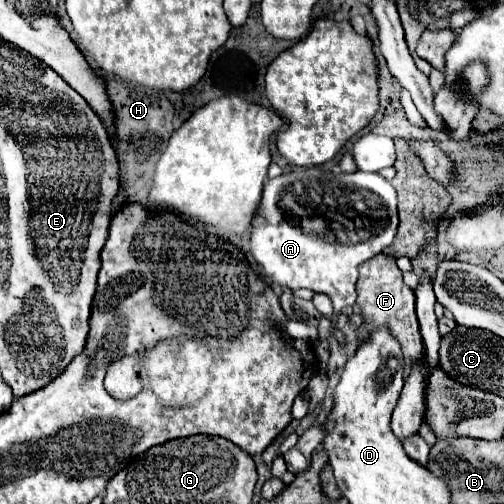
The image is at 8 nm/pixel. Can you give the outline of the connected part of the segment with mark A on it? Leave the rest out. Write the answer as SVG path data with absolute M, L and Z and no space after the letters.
M321 166L295 168L265 182L261 202L251 220L251 254L261 266L263 278L267 282L287 286L291 290L309 288L313 292L327 294L333 302L331 319L335 323L345 306L355 304L355 282L359 264L377 256L385 246L393 242L395 234L397 192L383 176L367 172L335 174L323 170Z

